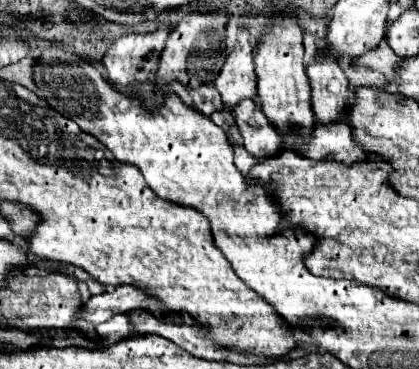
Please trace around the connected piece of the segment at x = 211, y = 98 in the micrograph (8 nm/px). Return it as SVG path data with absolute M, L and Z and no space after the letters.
M199 86L195 90L189 90L189 96L193 98L197 110L203 112L205 116L211 116L213 112L221 110L221 106L223 106L219 92L213 86Z

